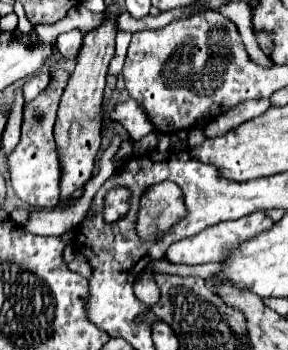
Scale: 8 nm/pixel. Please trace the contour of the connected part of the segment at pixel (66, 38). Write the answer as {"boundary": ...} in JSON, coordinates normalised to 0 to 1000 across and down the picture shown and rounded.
{"boundary":[[[250,86],[250,91],[222,91],[194,109],[194,143],[222,160],[222,166],[243,166],[257,171],[278,149],[278,126],[285,126],[285,91],[271,86]]]}

